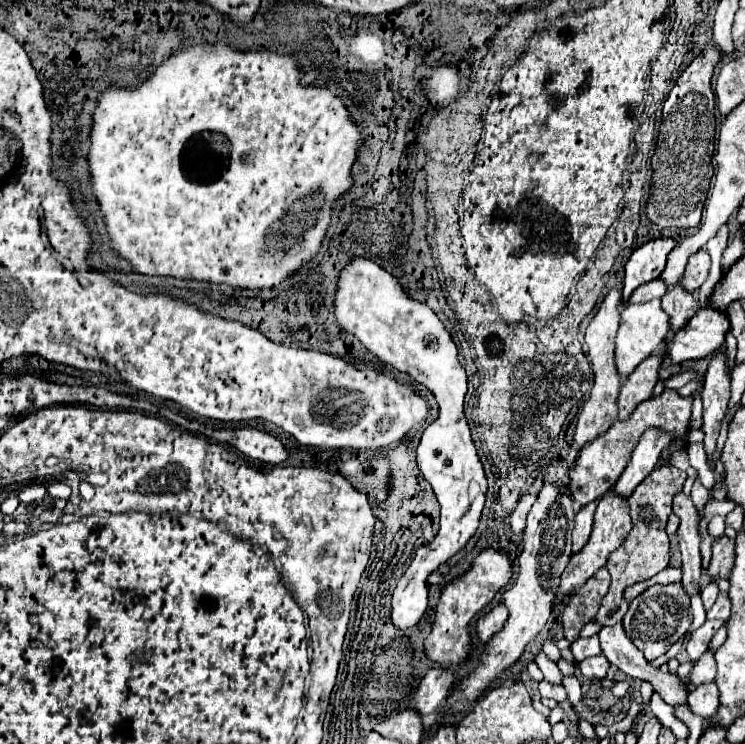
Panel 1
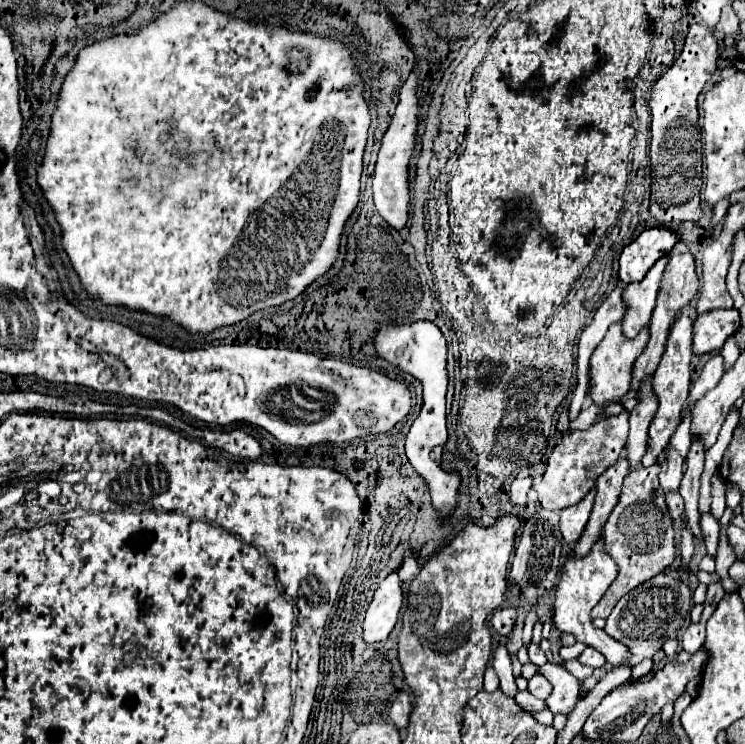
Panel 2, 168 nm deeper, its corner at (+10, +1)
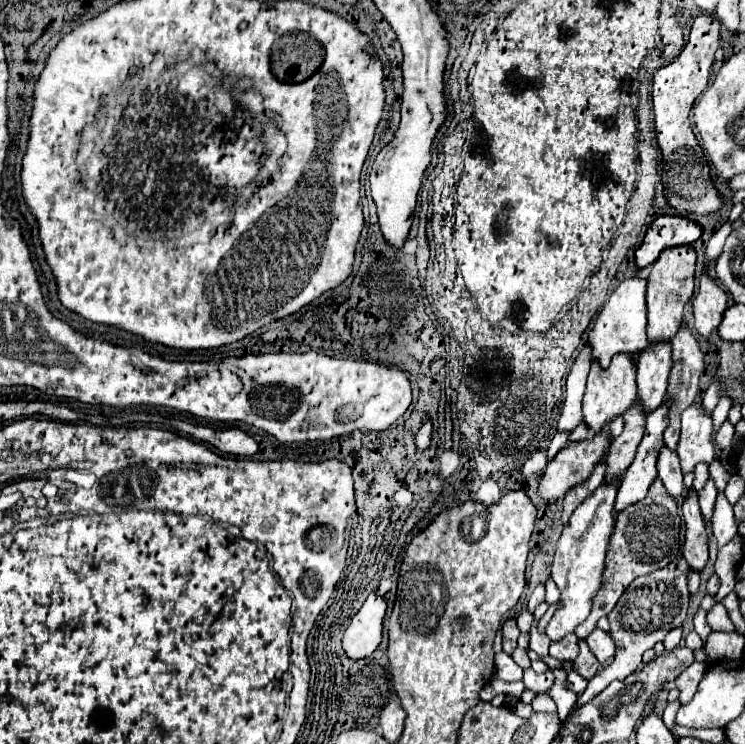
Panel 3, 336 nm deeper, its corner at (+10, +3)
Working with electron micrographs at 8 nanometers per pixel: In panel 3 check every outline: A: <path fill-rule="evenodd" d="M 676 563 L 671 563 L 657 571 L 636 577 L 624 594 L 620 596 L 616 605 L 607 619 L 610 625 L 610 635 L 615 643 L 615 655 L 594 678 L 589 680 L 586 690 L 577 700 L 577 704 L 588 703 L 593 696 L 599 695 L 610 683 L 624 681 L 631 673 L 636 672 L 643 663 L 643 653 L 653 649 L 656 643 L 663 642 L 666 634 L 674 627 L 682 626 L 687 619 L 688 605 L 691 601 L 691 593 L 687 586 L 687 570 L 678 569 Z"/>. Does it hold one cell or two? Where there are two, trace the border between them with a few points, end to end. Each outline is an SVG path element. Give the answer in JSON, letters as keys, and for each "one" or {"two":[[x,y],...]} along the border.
{"A":"one"}

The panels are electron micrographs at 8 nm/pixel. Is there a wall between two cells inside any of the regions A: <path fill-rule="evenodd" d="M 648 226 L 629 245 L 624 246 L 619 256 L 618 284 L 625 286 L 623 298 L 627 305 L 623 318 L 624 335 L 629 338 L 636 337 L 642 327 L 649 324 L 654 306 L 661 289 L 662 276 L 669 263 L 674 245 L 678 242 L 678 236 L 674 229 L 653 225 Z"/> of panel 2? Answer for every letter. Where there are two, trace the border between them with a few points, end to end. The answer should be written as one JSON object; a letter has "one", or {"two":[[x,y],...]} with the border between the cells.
{"A":{"two":[[670,254],[665,253],[661,256],[640,280],[629,282],[625,286]]}}

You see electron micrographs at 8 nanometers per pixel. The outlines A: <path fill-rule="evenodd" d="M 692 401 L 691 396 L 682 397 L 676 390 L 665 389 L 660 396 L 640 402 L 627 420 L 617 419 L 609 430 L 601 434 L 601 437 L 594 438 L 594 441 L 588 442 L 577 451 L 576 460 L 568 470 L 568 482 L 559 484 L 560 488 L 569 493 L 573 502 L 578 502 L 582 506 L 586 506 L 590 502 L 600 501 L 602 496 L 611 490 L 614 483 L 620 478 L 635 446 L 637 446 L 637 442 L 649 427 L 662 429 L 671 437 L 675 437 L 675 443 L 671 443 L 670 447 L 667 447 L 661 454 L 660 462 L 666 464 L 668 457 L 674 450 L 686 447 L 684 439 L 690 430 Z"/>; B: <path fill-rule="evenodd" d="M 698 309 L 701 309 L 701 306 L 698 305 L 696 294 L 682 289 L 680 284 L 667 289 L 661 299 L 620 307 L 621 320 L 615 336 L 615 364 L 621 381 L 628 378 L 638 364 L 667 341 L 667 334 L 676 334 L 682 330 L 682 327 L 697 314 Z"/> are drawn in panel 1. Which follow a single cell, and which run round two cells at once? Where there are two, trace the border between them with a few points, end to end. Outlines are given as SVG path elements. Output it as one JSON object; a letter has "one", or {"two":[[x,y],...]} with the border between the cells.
{"A":"one","B":{"two":[[661,299],[660,305],[669,321],[669,332]]}}

